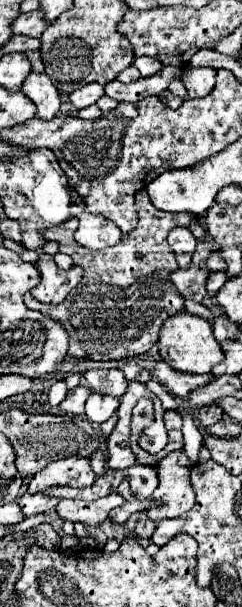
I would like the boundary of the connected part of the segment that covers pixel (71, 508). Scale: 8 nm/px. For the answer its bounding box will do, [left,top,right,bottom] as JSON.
[56,493,122,525]

